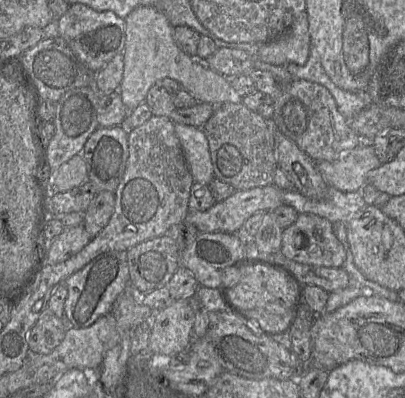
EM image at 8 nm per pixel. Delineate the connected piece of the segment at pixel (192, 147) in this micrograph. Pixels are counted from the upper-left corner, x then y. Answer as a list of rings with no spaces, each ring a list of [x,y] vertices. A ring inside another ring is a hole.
[[[174,123],[194,182],[208,185],[214,178],[209,143],[202,128]]]

